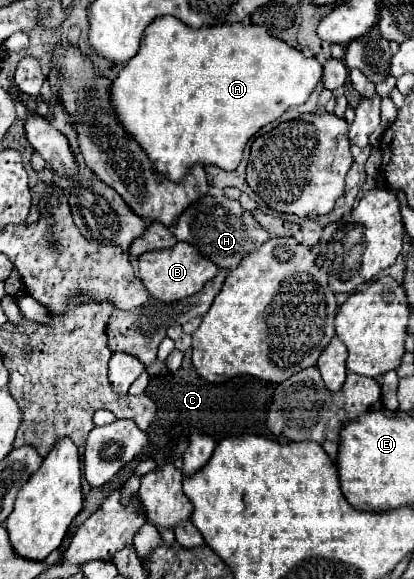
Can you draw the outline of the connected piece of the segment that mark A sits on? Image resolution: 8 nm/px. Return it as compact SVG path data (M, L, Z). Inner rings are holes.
M161 16L145 28L139 52L125 64L125 68L119 72L117 80L111 86L111 98L113 98L113 106L117 110L121 124L129 130L129 134L137 142L141 142L141 146L149 154L155 170L173 182L181 182L181 178L187 174L187 168L191 168L193 164L203 164L203 166L213 164L213 166L219 166L223 170L235 170L243 158L243 150L245 150L245 144L249 142L249 138L253 134L257 134L265 124L277 120L287 108L297 106L297 104L305 104L311 90L317 86L319 80L321 80L321 64L315 58L305 58L297 48L289 46L287 42L283 42L279 38L269 36L263 26L237 22L237 24L229 24L229 26L221 24L221 26L209 26L209 28L205 26L201 30L193 30L191 26L183 26L183 22L179 22L179 18Z

